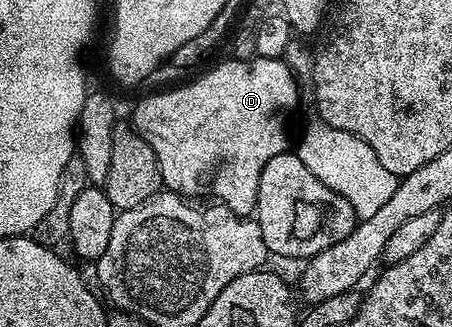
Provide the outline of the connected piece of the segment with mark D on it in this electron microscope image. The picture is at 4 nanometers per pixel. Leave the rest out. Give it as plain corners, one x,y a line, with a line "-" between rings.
276,57
227,60
211,73
196,78
191,85
144,98
134,109
132,126
155,152
161,184
169,192
177,193
183,199
210,197
206,199
227,205
236,215
250,217
260,191
260,175
264,167
268,167
268,159
287,152
286,113
292,112
298,105
298,81
285,65
285,60

